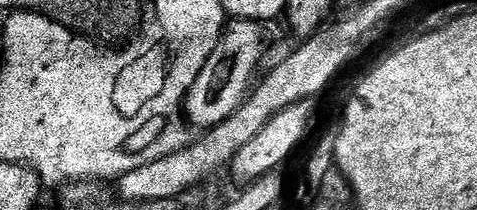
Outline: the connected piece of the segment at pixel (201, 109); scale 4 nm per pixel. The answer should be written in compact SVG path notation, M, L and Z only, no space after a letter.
M231 18L227 22L225 34L218 40L216 49L212 49L204 69L193 76L190 92L186 94L184 115L193 126L195 123L201 129L215 127L241 109L259 74L257 62L268 46L268 39L262 36L262 27L261 22L252 19Z

